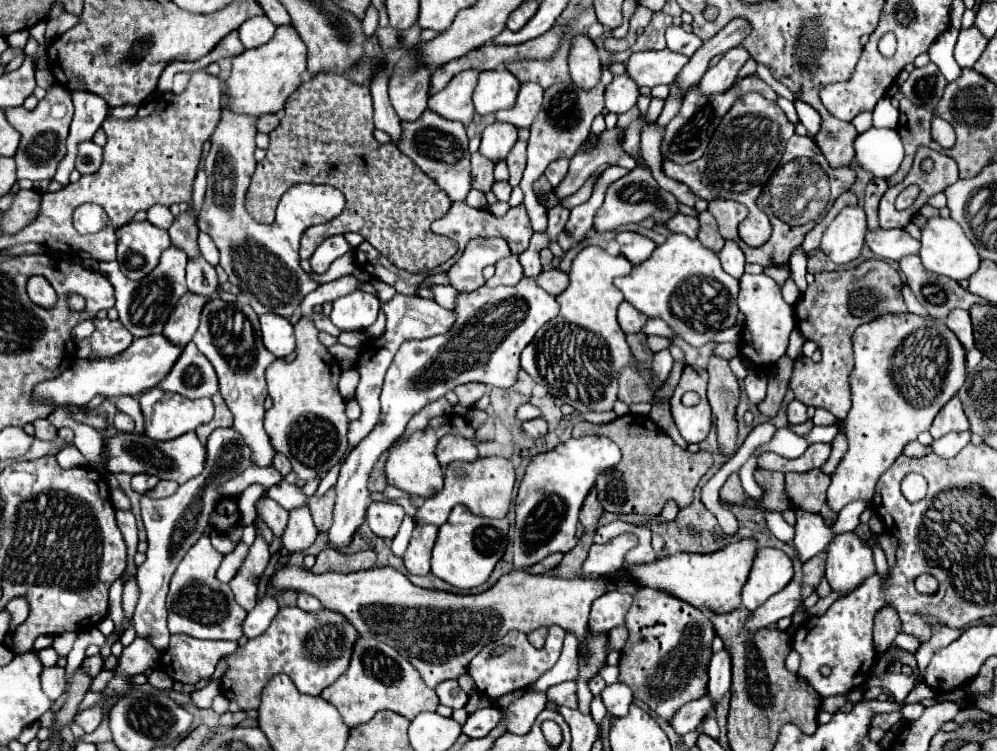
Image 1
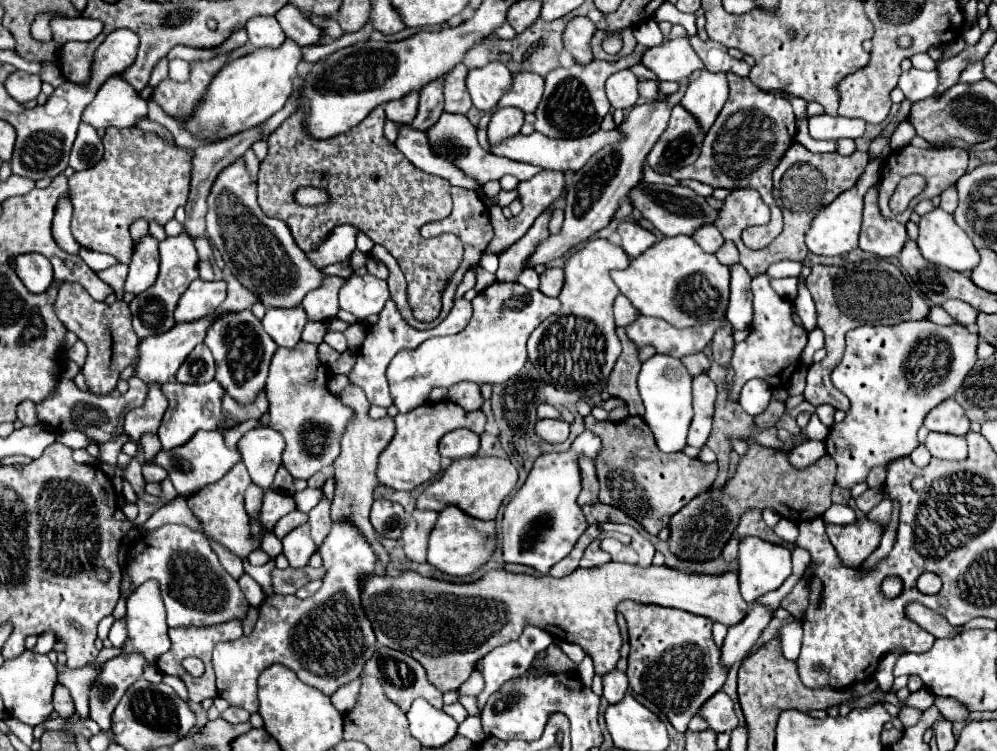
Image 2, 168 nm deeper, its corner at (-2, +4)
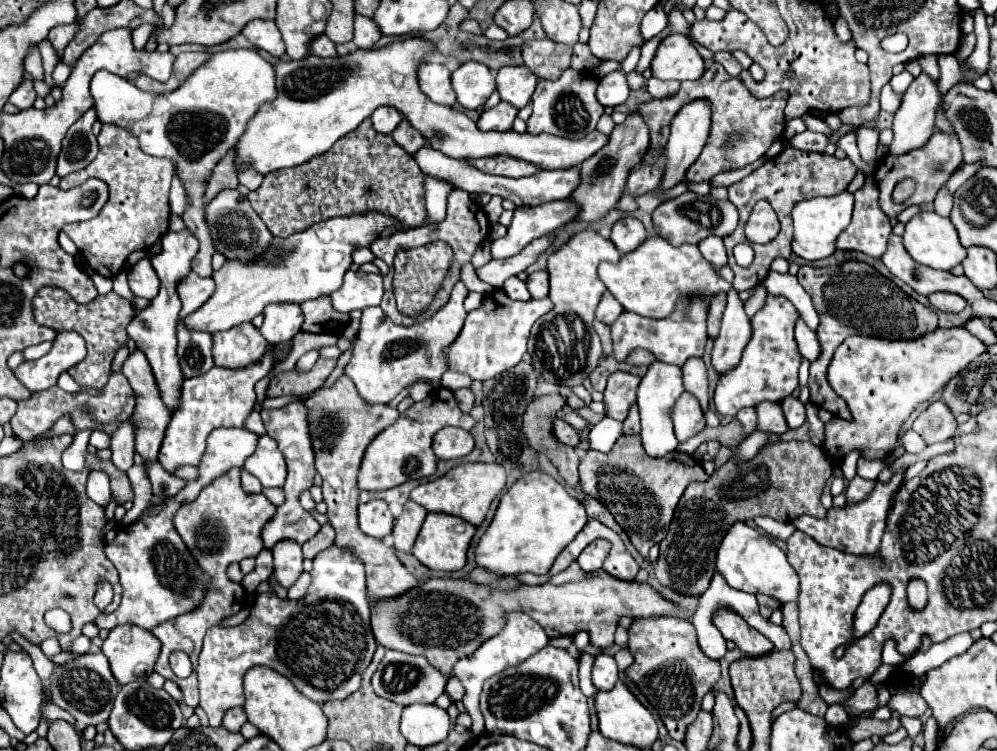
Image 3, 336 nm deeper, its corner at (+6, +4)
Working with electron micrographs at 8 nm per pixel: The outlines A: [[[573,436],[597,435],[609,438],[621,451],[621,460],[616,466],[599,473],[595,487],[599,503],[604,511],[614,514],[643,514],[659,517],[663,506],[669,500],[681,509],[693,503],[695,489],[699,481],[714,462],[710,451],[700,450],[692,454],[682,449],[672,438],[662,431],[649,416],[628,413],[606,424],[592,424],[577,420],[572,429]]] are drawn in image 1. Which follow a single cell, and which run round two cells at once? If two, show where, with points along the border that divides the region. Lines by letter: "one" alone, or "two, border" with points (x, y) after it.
A: one

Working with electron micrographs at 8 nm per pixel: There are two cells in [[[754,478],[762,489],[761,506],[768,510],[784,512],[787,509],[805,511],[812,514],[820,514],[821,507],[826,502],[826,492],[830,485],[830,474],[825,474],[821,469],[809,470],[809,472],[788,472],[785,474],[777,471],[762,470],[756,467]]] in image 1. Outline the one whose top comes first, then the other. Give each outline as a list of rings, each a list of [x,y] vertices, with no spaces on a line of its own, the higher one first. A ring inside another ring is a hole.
[[[756,467],[754,478],[762,489],[762,508],[782,513],[791,509],[791,503],[784,490],[784,474]]]
[[[821,469],[785,473],[784,490],[791,503],[791,509],[820,514],[819,511],[826,502],[830,482],[830,474],[825,474]]]

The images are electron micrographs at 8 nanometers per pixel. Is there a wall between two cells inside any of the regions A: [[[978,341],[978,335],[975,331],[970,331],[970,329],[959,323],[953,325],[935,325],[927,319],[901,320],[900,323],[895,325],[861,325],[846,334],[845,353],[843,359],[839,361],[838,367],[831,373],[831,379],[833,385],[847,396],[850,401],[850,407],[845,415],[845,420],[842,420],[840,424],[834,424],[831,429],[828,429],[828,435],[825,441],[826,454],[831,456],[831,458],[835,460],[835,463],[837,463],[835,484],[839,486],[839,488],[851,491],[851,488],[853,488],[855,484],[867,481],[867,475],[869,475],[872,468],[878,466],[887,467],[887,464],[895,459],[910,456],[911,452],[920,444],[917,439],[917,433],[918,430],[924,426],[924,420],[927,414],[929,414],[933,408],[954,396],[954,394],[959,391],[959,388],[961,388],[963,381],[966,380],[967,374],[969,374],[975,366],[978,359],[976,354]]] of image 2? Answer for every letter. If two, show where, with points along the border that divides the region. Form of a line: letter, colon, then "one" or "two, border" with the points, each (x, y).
A: one

